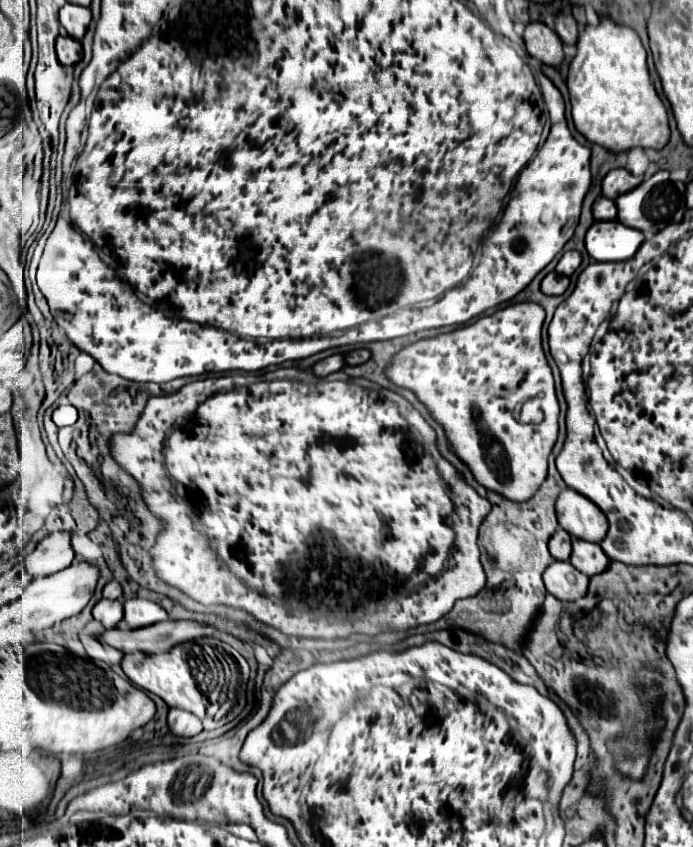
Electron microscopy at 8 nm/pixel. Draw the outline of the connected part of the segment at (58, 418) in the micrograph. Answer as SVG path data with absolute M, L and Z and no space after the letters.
M69 403L65 405L59 405L55 411L53 411L53 421L57 427L67 427L67 425L73 425L77 421L77 409Z

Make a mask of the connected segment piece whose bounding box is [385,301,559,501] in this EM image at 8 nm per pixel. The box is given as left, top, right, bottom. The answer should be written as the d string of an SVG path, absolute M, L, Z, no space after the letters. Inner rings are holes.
M533 301L507 305L493 315L479 317L475 323L459 327L451 333L425 337L411 345L405 345L385 367L385 377L397 387L413 391L415 397L427 407L431 417L445 429L449 449L471 469L475 481L485 489L507 497L509 501L529 501L529 497L535 495L535 491L547 479L547 457L553 451L559 435L559 403L555 397L551 367L541 347L543 321L545 311ZM527 401L539 403L539 409L543 413L541 423L521 423L521 407Z

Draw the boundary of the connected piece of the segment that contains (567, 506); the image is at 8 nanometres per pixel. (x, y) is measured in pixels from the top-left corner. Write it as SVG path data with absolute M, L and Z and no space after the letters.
M565 489L557 499L559 525L573 537L601 543L607 533L605 513L587 497L573 489Z

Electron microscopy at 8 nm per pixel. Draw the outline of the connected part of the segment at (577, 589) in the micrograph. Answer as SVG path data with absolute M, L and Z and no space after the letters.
M553 561L543 573L545 589L561 601L577 601L587 593L589 577L579 573L567 561Z

